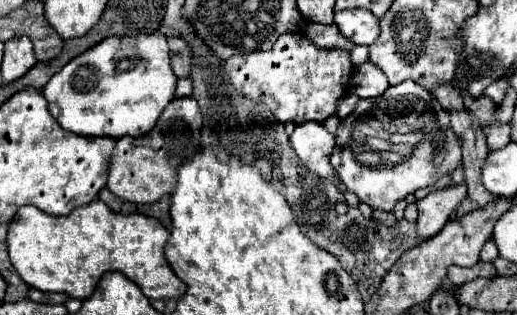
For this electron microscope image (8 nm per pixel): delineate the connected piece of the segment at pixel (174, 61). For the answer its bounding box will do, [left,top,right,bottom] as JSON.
[168,37,190,77]

